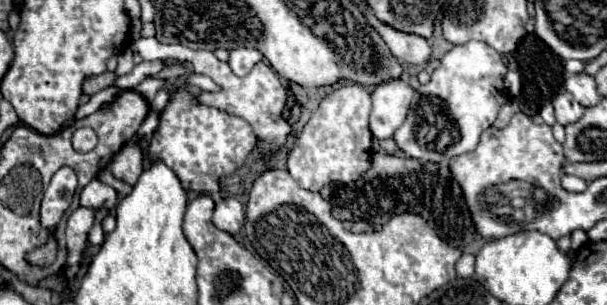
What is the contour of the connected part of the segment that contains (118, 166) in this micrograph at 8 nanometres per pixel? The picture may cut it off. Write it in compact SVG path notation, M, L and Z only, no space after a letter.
M126 145L120 153L116 153L114 161L110 163L110 173L116 179L122 179L128 185L134 185L138 181L138 175L142 175L142 149L140 145Z

